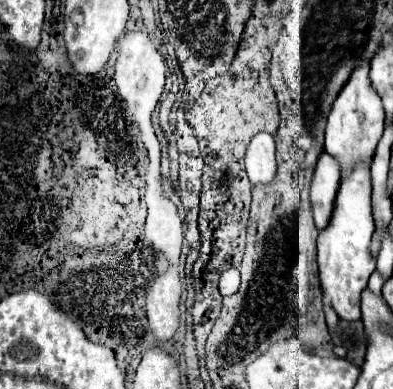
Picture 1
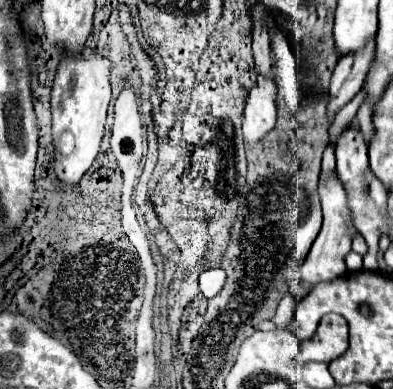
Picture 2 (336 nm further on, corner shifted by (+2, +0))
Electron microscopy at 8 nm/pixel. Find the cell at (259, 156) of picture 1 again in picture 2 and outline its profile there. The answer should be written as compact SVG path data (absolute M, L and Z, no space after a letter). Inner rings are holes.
M267 80L263 86L255 84L249 90L245 112L243 112L243 136L249 144L261 142L267 132L273 130L277 112L275 112L275 84Z

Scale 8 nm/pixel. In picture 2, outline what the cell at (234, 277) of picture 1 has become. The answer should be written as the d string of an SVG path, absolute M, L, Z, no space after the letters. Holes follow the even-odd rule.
M213 268L199 276L199 288L205 294L205 298L213 298L221 292L221 288L225 286L225 280L227 280L227 274L221 268Z

